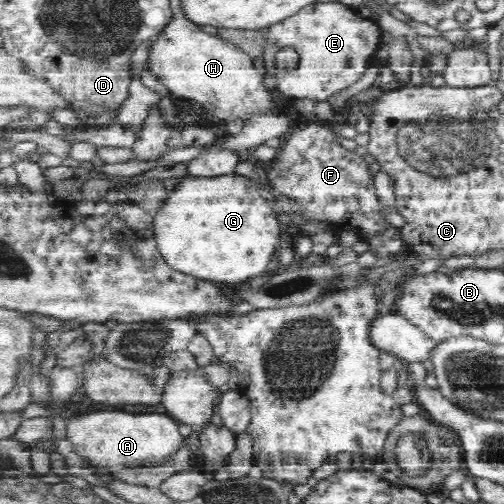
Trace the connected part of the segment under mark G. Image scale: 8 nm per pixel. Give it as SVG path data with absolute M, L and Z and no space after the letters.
M226 175L216 178L194 178L185 177L184 180L175 188L174 192L168 197L164 206L153 217L154 225L154 242L160 256L174 270L181 273L192 275L193 277L201 278L204 281L212 282L227 282L228 284L238 284L238 282L247 282L249 278L264 274L268 264L272 262L272 258L276 258L279 250L287 243L282 241L282 228L280 221L276 218L275 212L266 203L265 198L260 195L260 188L256 182L251 182L246 178L238 175Z

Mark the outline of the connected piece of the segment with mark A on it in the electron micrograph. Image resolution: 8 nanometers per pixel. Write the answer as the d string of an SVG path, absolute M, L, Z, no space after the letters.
M98 410L86 412L71 419L65 419L67 433L64 440L76 445L77 454L83 456L94 466L101 469L124 471L126 468L141 467L146 464L158 464L166 455L174 453L184 441L179 433L179 423L164 414L130 414L122 410Z

